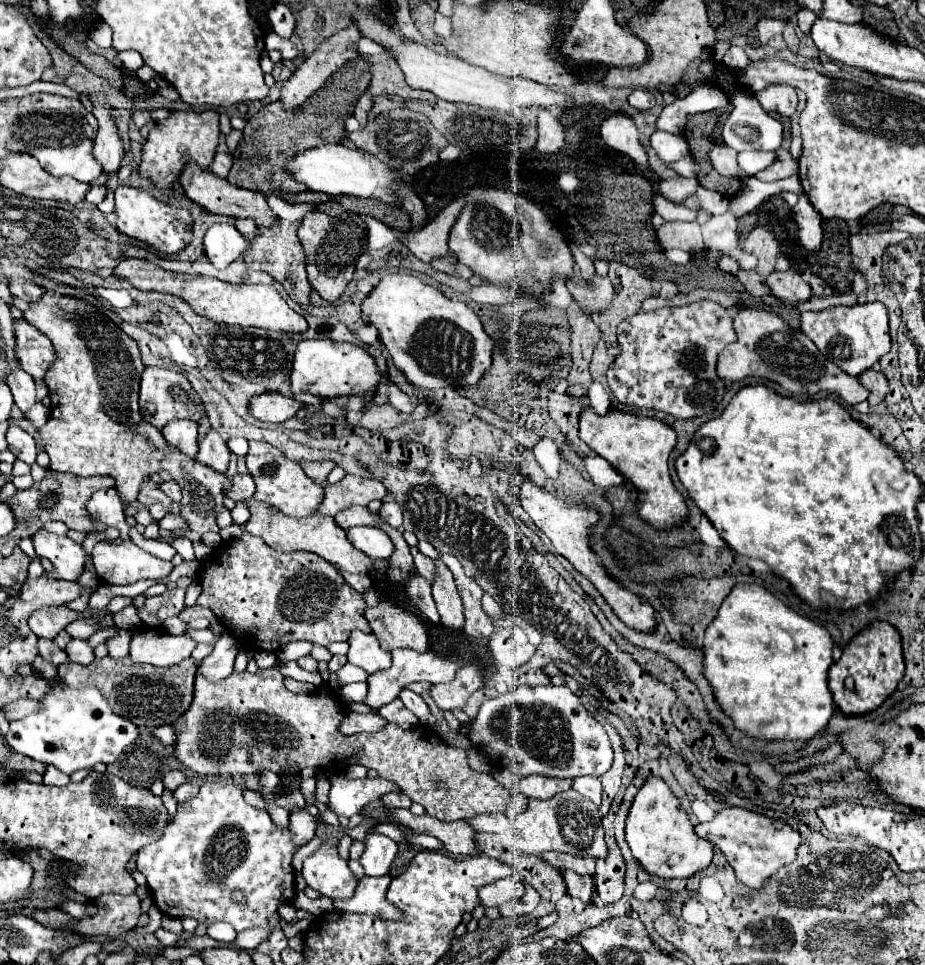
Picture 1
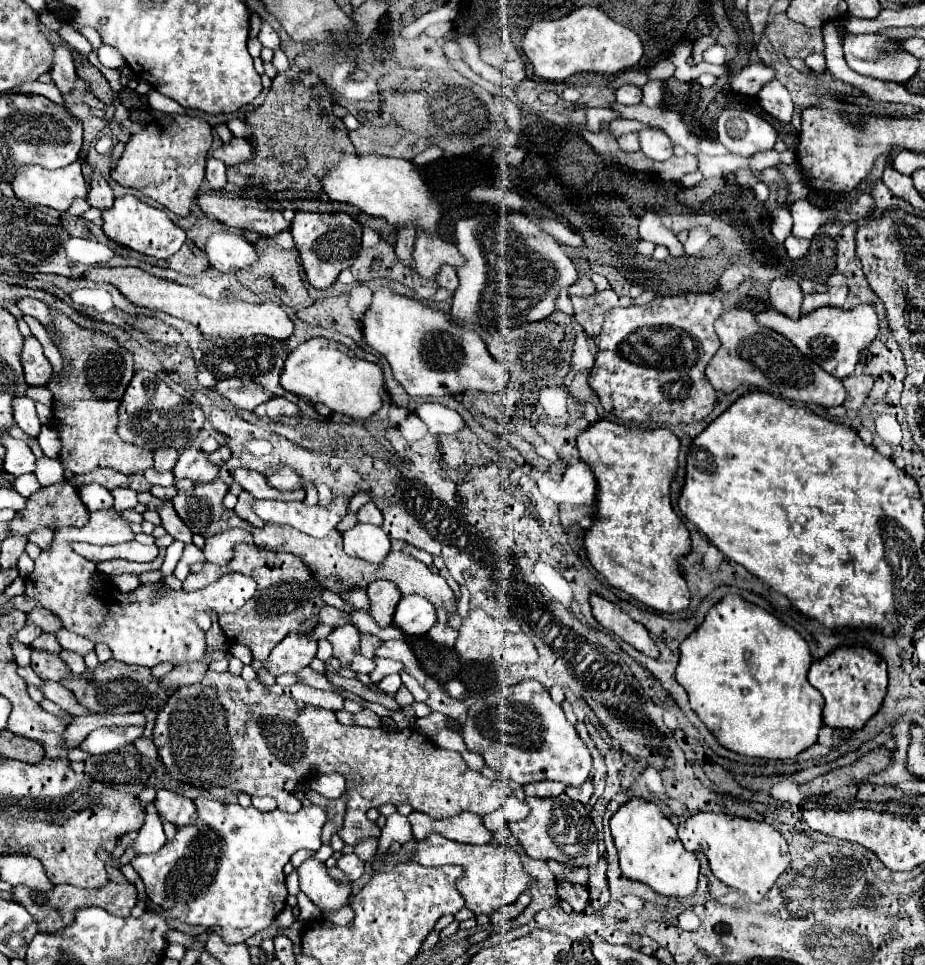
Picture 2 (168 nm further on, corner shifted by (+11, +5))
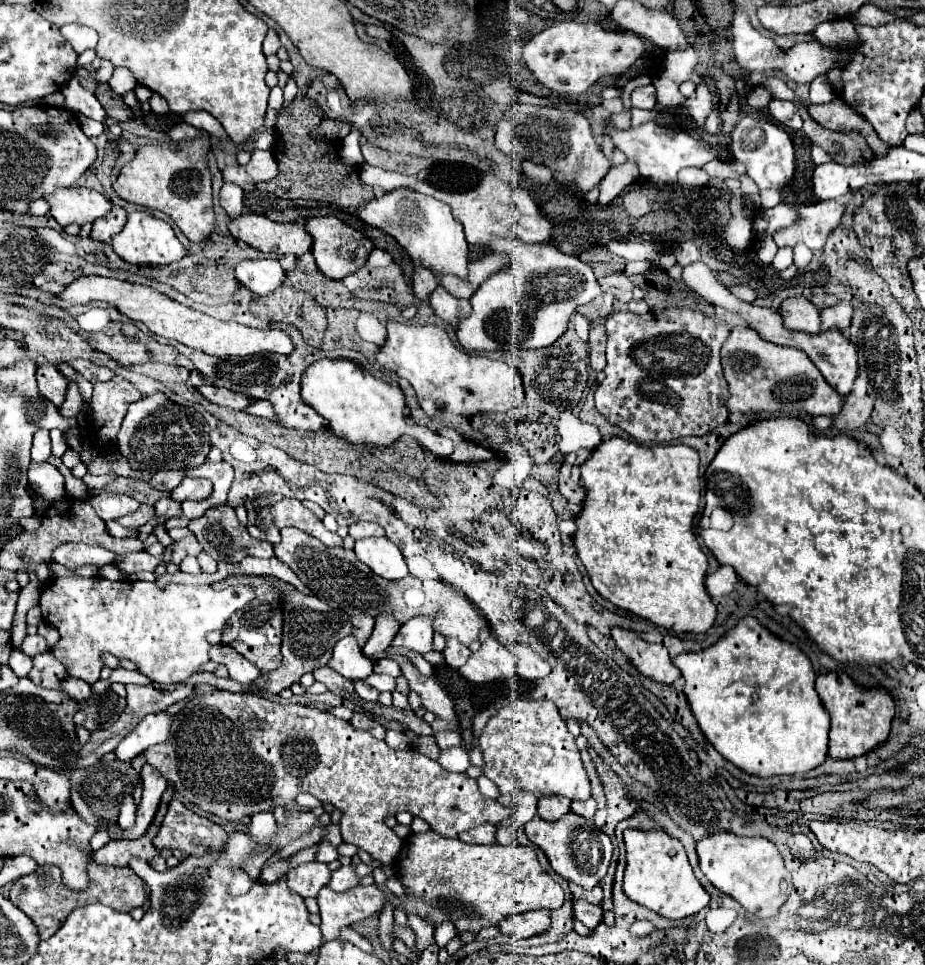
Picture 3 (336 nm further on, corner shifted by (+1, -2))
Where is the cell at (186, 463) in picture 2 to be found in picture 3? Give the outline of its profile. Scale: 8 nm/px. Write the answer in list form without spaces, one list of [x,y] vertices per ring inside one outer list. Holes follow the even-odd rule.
[[[184,477],[184,481],[170,493],[176,501],[202,501],[212,493],[212,483],[202,477]]]

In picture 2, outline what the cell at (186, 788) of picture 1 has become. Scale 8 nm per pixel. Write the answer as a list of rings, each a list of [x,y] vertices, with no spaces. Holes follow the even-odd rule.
[[[160,788],[156,792],[154,806],[156,806],[160,818],[172,822],[176,828],[192,824],[192,820],[196,820],[196,806],[194,806],[194,802],[184,798],[184,796],[180,796],[180,794],[174,794],[170,790]]]

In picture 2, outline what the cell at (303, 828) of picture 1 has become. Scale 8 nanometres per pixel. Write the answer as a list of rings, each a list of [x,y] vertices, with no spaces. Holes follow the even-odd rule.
[[[212,672],[188,686],[180,688],[170,696],[166,706],[158,712],[152,742],[158,748],[158,756],[168,768],[170,776],[182,784],[190,784],[202,790],[208,790],[216,800],[230,800],[232,792],[244,792],[250,796],[272,796],[278,802],[280,810],[296,812],[300,808],[300,800],[292,798],[292,794],[284,792],[286,780],[302,780],[306,776],[330,774],[338,772],[344,778],[352,778],[354,784],[346,788],[346,814],[344,826],[338,830],[338,836],[344,844],[356,846],[362,840],[380,838],[380,828],[372,824],[366,816],[368,808],[378,808],[382,804],[400,804],[408,802],[414,810],[424,812],[436,820],[456,816],[460,812],[474,814],[490,814],[502,806],[502,802],[510,796],[510,786],[502,780],[490,780],[480,772],[472,772],[458,752],[450,752],[432,744],[432,740],[420,736],[416,730],[406,728],[396,730],[388,736],[386,730],[372,730],[360,726],[344,726],[336,720],[332,710],[314,708],[292,698],[270,694],[264,684],[258,680],[244,682],[240,676],[232,676],[230,672]]]

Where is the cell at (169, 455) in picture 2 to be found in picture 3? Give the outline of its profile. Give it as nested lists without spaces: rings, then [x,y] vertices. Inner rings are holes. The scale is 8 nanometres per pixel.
[[[174,469],[174,471],[158,471],[154,477],[152,477],[152,481],[150,481],[150,485],[154,487],[154,489],[158,489],[158,491],[172,491],[174,487],[178,487],[180,485],[180,481],[184,479],[184,475],[182,475],[182,471],[178,471],[178,469]]]

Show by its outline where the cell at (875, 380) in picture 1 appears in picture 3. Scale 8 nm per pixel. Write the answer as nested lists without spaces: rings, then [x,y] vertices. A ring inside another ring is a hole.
[[[850,393],[844,399],[844,407],[840,411],[838,417],[834,417],[834,427],[838,431],[850,431],[850,429],[862,429],[872,413],[874,407],[874,399],[870,399],[870,395],[864,395],[862,399],[856,397],[854,393]]]

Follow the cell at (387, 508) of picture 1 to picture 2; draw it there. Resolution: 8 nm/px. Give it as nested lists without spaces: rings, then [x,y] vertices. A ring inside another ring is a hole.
[[[366,502],[358,514],[356,514],[356,520],[362,524],[362,522],[368,522],[368,524],[374,524],[374,526],[382,526],[382,512],[376,508],[374,502]]]

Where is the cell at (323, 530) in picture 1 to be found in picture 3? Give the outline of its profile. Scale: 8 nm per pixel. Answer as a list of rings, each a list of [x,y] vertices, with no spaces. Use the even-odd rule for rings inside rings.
[[[286,527],[280,533],[282,541],[274,545],[276,559],[286,563],[300,577],[300,581],[306,583],[318,599],[330,603],[330,607],[342,609],[348,615],[364,613],[376,617],[378,613],[396,613],[396,619],[400,619],[400,623],[416,615],[430,615],[434,619],[434,629],[442,635],[456,637],[464,645],[470,645],[478,639],[478,631],[484,625],[484,617],[476,611],[474,603],[454,585],[432,579],[422,581],[412,575],[406,575],[400,581],[386,581],[374,575],[364,563],[360,563],[354,551],[350,549],[326,547],[318,539],[294,527]]]

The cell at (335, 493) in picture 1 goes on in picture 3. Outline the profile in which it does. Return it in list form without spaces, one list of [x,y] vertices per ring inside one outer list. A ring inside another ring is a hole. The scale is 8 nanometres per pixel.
[[[280,499],[270,505],[270,511],[278,529],[296,527],[330,547],[342,547],[342,537],[326,531],[326,527],[322,527],[322,521],[302,503],[298,503],[298,499]]]

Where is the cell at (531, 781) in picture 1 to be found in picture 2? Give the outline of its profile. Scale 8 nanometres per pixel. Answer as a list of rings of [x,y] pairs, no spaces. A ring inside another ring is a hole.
[[[532,782],[524,786],[526,796],[536,796],[536,798],[554,798],[556,794],[562,794],[566,784],[562,782]]]

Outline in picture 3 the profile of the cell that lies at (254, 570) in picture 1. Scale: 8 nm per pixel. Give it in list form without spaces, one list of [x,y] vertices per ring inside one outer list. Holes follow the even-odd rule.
[[[244,575],[244,577],[230,577],[230,579],[224,579],[224,581],[218,581],[212,587],[224,589],[232,583],[252,585],[254,591],[256,591],[256,599],[252,601],[252,605],[244,607],[242,611],[238,611],[230,617],[230,621],[226,623],[226,627],[222,631],[222,643],[230,645],[242,657],[246,657],[248,661],[258,665],[258,669],[262,673],[268,673],[268,671],[276,669],[282,661],[282,655],[280,655],[282,627],[284,627],[282,625],[282,595],[280,595],[278,587],[274,585],[274,583],[278,583],[278,579],[272,577],[272,575]],[[236,579],[244,579],[244,581],[236,581]]]

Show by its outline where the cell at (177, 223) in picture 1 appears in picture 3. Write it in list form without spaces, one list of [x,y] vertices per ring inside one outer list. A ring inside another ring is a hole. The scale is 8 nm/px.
[[[148,211],[128,213],[128,221],[124,229],[118,235],[112,235],[110,243],[124,261],[136,263],[136,265],[168,265],[188,255],[188,251],[184,249],[184,245],[178,241],[176,233],[172,231],[172,227]]]

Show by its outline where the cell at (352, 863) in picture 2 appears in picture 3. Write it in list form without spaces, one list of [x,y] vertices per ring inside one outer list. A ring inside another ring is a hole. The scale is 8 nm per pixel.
[[[350,863],[350,865],[342,865],[338,871],[332,873],[332,879],[328,883],[328,887],[332,887],[334,891],[348,891],[352,887],[356,887],[360,883],[360,877],[356,875],[356,865]]]

